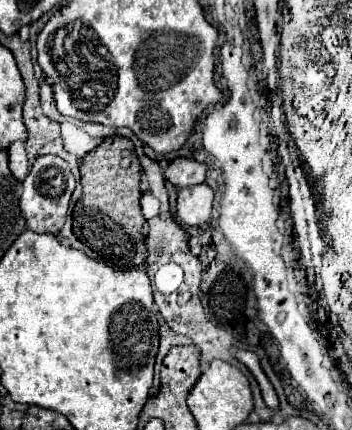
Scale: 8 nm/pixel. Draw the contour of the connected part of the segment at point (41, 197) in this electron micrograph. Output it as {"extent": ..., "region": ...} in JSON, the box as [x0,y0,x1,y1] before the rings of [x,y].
{"extent":[19,156,75,234],"region":[[[39,156],[31,172],[23,180],[23,194],[19,200],[21,214],[27,220],[27,228],[37,234],[59,234],[65,224],[71,194],[75,190],[75,178],[69,164],[59,156]]]}

